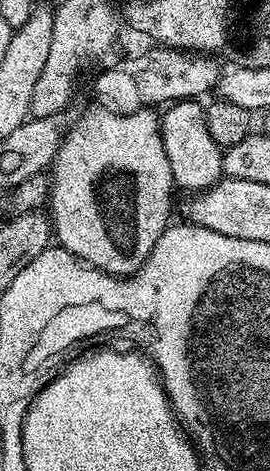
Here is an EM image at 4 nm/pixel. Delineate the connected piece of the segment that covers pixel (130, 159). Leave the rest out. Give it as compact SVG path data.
M93 105L75 124L71 124L66 138L62 140L60 149L54 157L52 170L49 172L50 198L48 200L48 214L52 222L52 235L57 246L63 247L77 259L94 267L97 271L105 271L107 275L115 277L129 277L135 275L144 265L144 261L152 253L156 241L164 234L170 219L170 194L176 191L176 184L172 177L172 165L168 165L168 153L164 149L162 132L160 130L160 115L154 109L139 109L136 113L121 115L107 111L101 105Z

